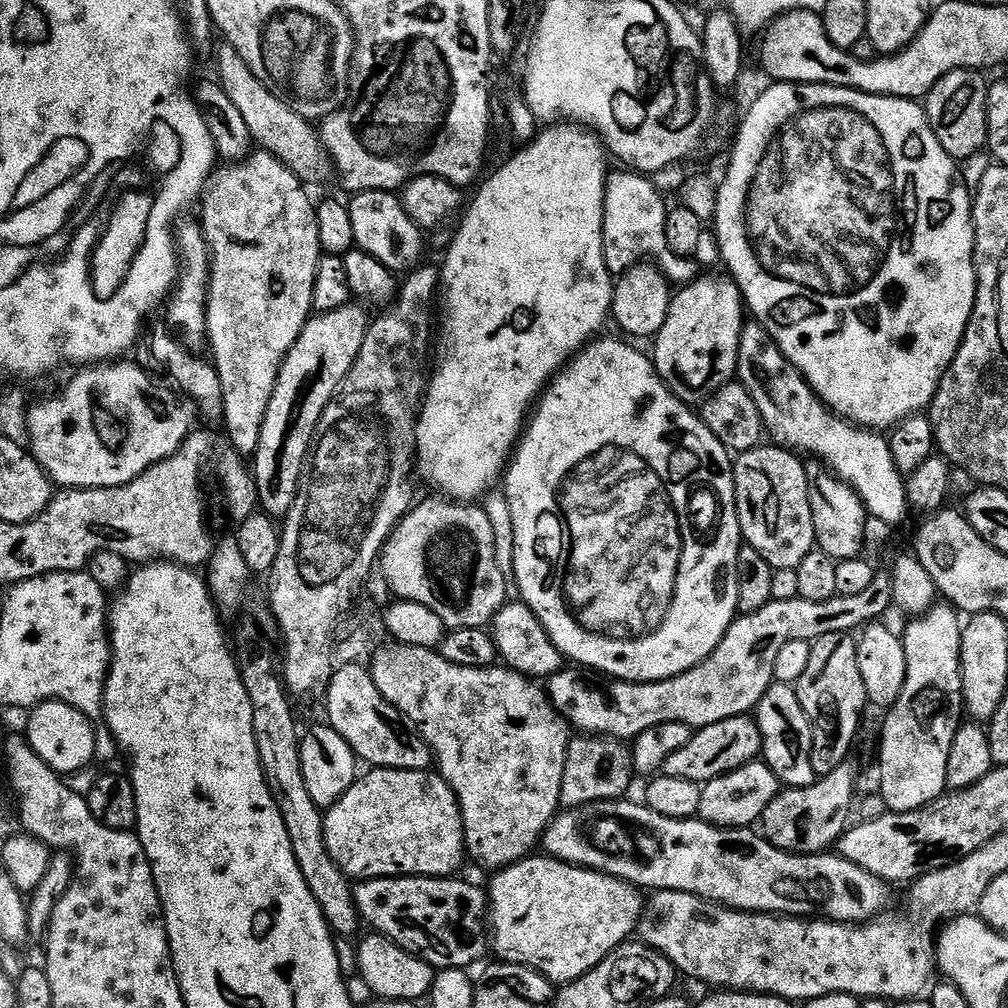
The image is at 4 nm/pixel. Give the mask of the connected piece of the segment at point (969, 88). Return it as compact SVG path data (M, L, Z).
M959 68L950 74L946 74L937 84L928 91L922 107L928 116L930 126L946 154L950 154L953 160L965 162L971 156L983 153L988 146L988 119L986 118L986 106L988 105L989 81L984 80L985 73L974 68Z

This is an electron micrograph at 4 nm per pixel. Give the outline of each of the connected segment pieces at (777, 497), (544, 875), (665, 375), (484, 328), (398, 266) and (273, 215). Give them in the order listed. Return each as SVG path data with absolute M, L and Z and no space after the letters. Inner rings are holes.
M757 446L741 452L732 465L740 535L773 568L796 568L817 547L805 461L783 446Z
M533 854L509 868L497 871L490 887L490 944L501 961L525 964L535 968L553 985L563 986L582 978L598 962L605 960L614 949L637 931L644 915L646 896L634 884L614 878L592 868L568 864L547 854Z
M727 274L700 276L693 284L687 284L683 285L685 288L681 292L677 291L673 295L666 322L654 337L656 345L650 351L650 359L656 365L656 373L662 378L664 385L684 404L696 406L733 381L737 375L739 342L746 325L746 305L740 287Z
M556 126L545 128L548 129L545 132L543 129L535 139L525 143L521 152L514 153L488 181L485 179L479 185L480 193L472 200L472 216L461 222L440 268L439 291L442 293L442 304L444 300L444 325L441 328L439 325L438 328L434 367L431 369L424 403L416 421L414 456L418 461L419 475L421 472L424 476L436 476L437 482L444 487L443 495L457 502L479 501L485 493L497 487L524 434L526 417L533 411L544 389L581 348L601 335L600 327L609 323L612 314L614 276L608 271L604 261L604 186L610 175L609 157L588 156L587 131L559 132Z
M357 192L346 205L353 227L355 247L378 258L378 262L397 274L407 273L421 263L425 233L412 221L410 214L406 214L399 195L392 192Z
M256 150L239 162L228 162L217 167L205 187L200 207L202 216L200 223L204 231L205 242L208 243L210 263L212 266L212 279L208 284L208 333L207 343L212 344L212 355L210 360L215 365L218 378L221 379L222 394L224 395L224 418L223 427L228 427L228 436L232 444L241 452L241 457L251 457L258 446L258 438L262 434L262 422L266 414L266 406L270 406L270 398L276 389L280 368L284 365L284 359L289 350L294 346L298 334L302 334L305 324L313 315L312 295L314 294L314 278L318 270L318 262L322 255L319 238L319 226L316 221L317 205L308 197L309 189L305 187L299 177L294 175L276 156L263 150Z

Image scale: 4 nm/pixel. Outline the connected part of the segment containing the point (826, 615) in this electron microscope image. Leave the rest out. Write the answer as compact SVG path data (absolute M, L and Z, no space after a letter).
M880 570L874 582L870 582L870 590L862 594L837 594L826 602L810 602L799 598L790 602L771 600L754 614L737 615L716 649L702 662L698 662L698 666L677 676L653 680L651 684L605 682L594 678L591 671L564 666L547 677L546 693L552 707L569 725L577 733L589 737L612 737L628 742L666 722L678 722L699 730L714 726L714 722L722 722L726 718L749 715L755 710L768 687L776 680L774 662L778 662L778 654L786 642L811 642L826 634L855 633L865 625L879 621L883 612L888 607L891 609L893 604L891 575Z

